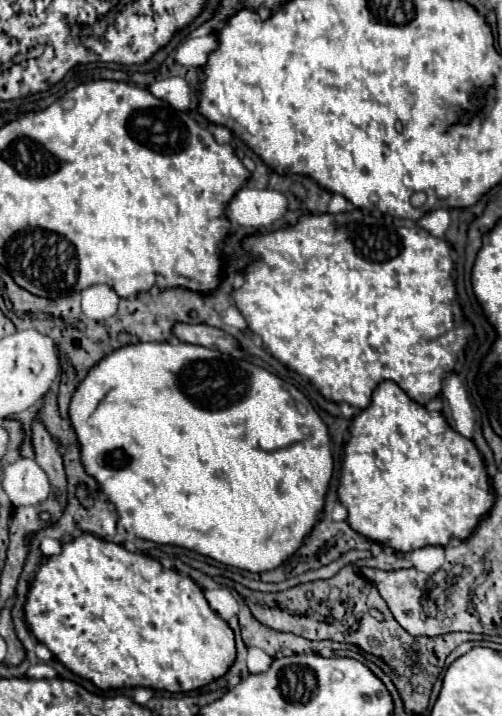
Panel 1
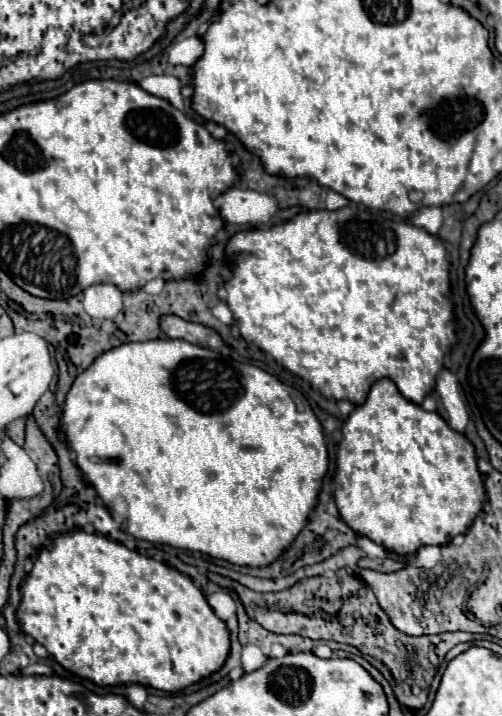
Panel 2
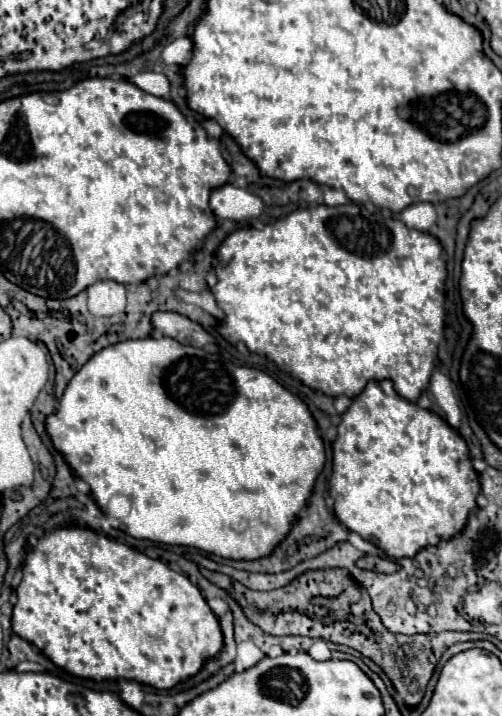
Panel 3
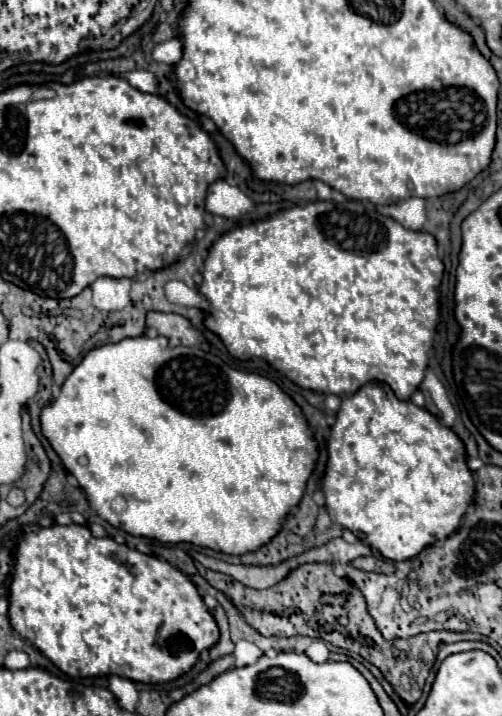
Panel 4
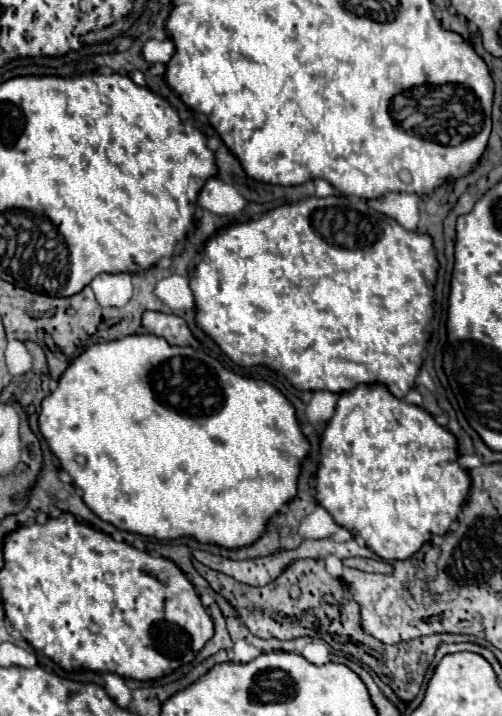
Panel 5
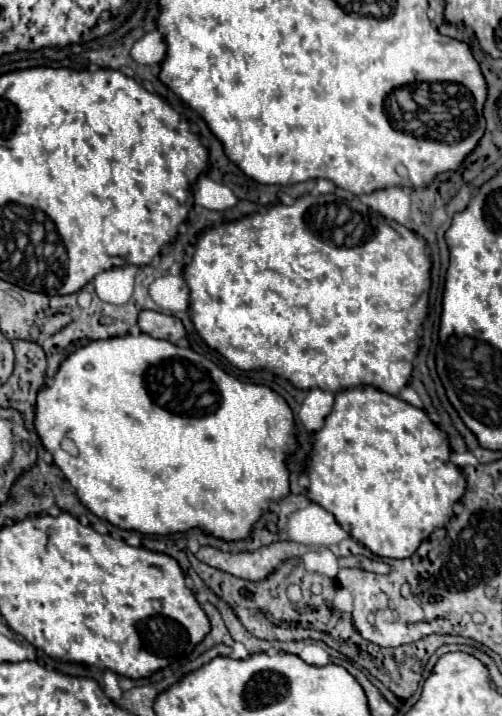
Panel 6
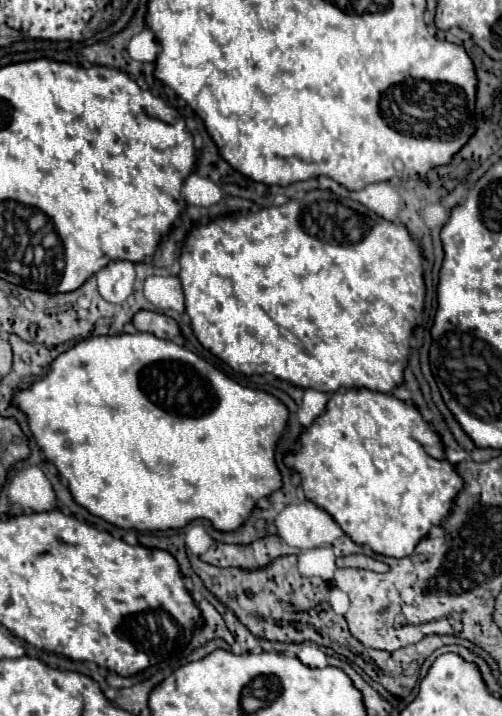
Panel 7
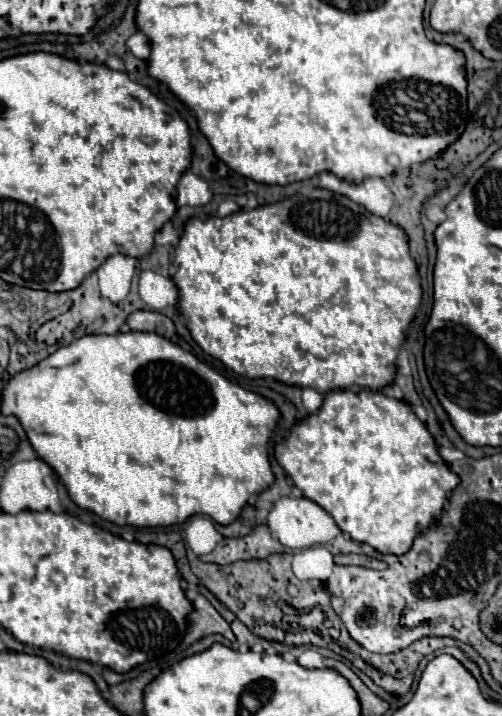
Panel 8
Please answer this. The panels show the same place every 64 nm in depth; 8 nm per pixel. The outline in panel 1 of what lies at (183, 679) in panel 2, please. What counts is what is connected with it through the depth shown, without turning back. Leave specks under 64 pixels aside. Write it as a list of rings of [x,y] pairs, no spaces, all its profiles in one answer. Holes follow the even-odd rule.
[[[92,534],[64,542],[62,552],[48,556],[34,574],[28,590],[26,620],[32,634],[68,670],[92,680],[98,688],[154,688],[166,692],[190,692],[228,672],[234,662],[234,632],[206,602],[202,590],[188,576],[164,568],[158,560],[128,552],[124,546]]]

